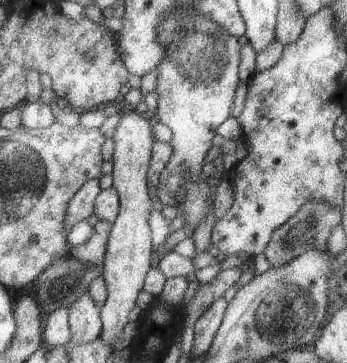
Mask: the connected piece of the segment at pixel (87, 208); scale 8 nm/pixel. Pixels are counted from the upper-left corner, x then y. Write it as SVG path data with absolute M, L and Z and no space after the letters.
M99 178L87 181L78 194L70 201L68 216L66 217L66 233L69 235L71 227L84 221L94 218L95 199L101 192Z

